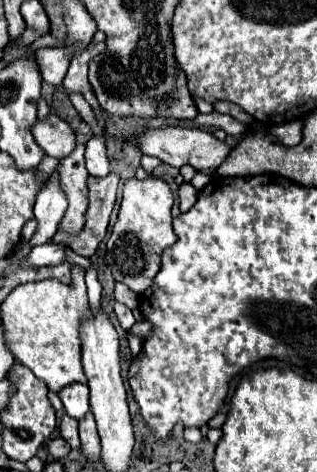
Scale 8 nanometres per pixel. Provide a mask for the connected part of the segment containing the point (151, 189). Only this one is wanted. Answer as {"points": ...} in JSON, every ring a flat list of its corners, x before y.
{"points":[[129,179,123,185,123,201,119,207,119,217,107,241,105,259,113,271,115,281,125,283,135,293,143,293,151,285,153,277,161,267,163,251,177,241,177,235,171,227,171,205,173,193,163,179]]}

